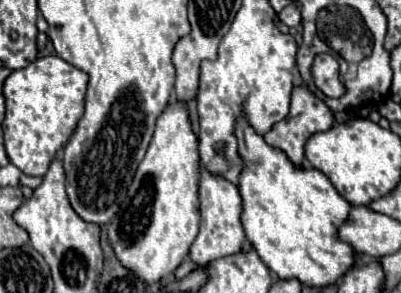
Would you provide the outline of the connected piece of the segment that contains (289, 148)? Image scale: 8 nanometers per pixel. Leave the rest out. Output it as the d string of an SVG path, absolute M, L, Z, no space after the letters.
M297 86L293 90L293 96L291 96L291 112L289 112L289 116L285 120L281 120L279 124L275 124L275 128L271 132L265 134L265 142L269 146L277 148L277 150L283 150L287 154L287 158L293 162L293 166L303 168L303 164L305 164L305 142L313 134L329 130L333 124L335 124L333 112L325 106L325 102L315 98L307 88Z

